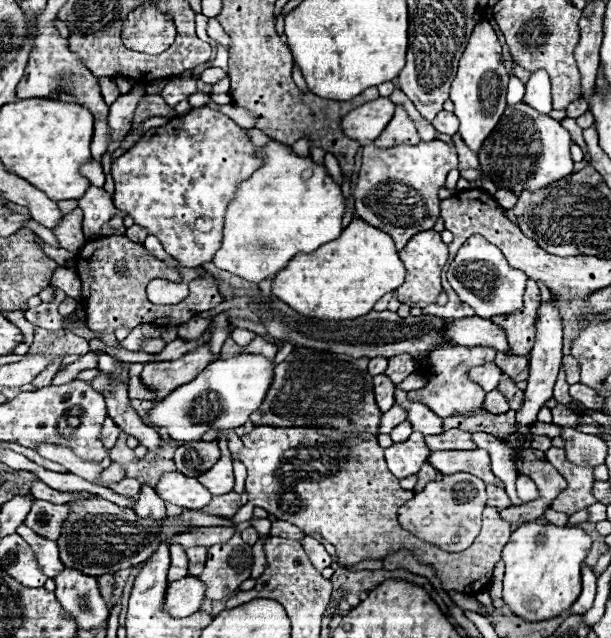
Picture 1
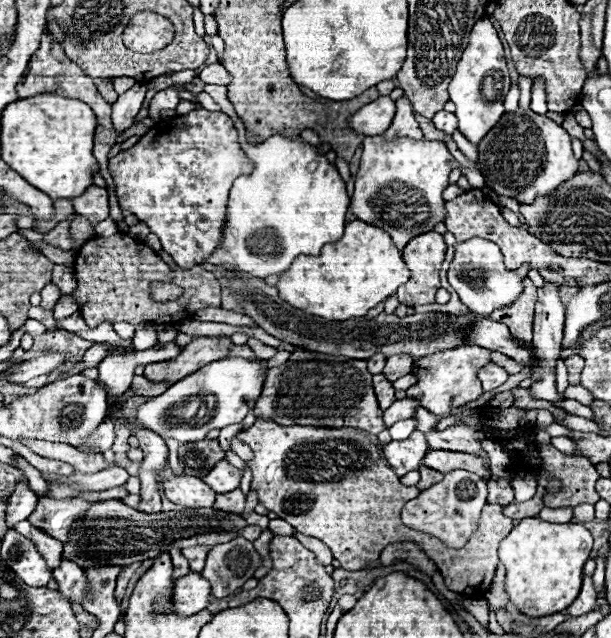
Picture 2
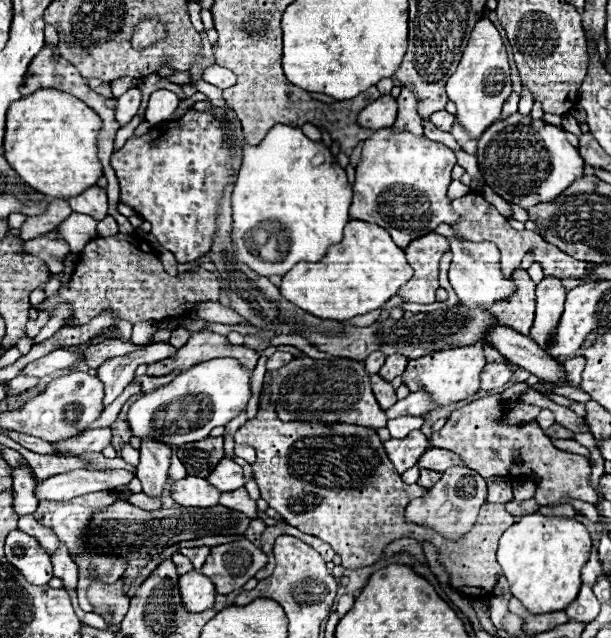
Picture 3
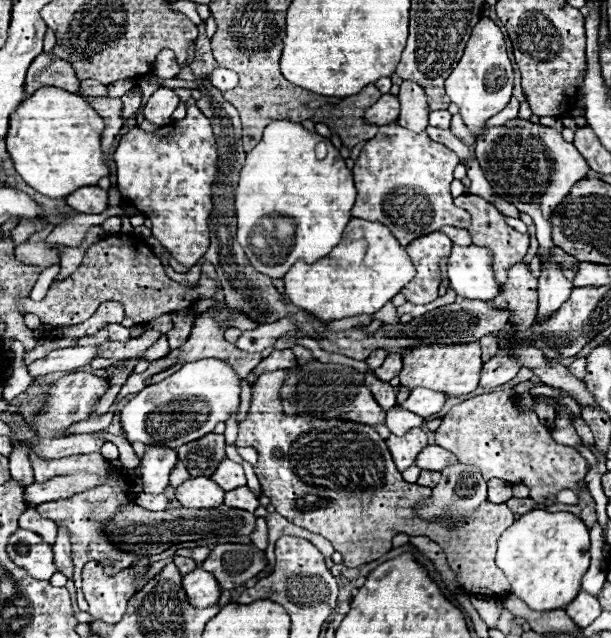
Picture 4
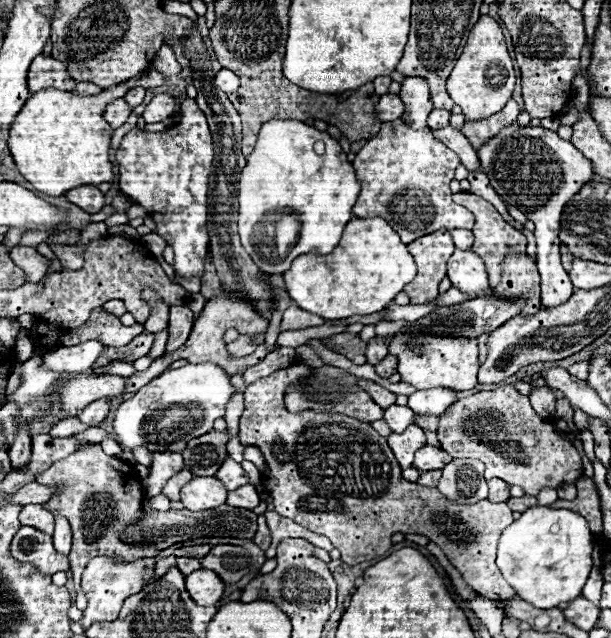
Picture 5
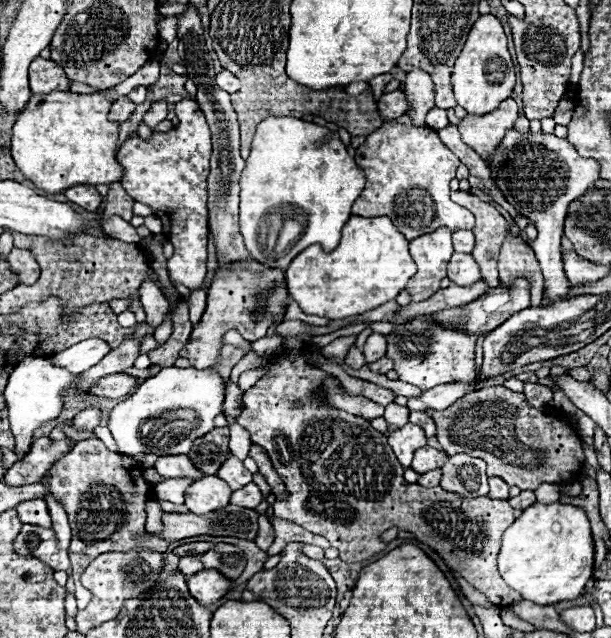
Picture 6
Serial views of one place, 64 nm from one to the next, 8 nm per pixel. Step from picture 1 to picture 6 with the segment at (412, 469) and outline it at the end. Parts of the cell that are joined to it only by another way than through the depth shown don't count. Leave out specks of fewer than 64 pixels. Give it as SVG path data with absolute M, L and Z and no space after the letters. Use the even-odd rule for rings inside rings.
M408 422L408 424L402 426L400 430L388 434L388 442L392 444L392 450L396 452L400 464L402 464L404 468L408 468L410 462L412 462L414 452L416 452L418 448L426 446L426 436L424 436L424 430L422 430L420 426Z

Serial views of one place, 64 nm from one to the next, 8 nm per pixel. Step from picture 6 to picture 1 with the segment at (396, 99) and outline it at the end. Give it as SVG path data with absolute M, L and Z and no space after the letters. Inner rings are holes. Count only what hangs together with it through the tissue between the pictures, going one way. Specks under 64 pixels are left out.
M388 98L372 100L352 112L348 112L342 118L342 130L350 138L358 140L360 146L364 146L382 134L384 126L388 126L388 122L394 116L394 108L396 106L392 106L392 102L388 102Z

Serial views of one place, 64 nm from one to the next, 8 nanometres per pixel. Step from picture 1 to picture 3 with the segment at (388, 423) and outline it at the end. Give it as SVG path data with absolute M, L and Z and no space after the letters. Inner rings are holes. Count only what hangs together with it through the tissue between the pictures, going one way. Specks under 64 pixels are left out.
M418 390L418 392L412 392L410 396L406 396L404 400L398 400L386 412L386 416L388 418L396 418L396 416L402 416L402 414L408 414L408 416L424 416L424 414L430 414L432 410L436 410L434 398L426 390Z

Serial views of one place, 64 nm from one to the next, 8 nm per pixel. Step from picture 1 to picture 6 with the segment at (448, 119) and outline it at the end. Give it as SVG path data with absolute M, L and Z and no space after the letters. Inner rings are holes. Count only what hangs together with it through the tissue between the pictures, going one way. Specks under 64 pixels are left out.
M432 108L432 110L426 114L426 126L428 126L428 128L432 128L432 130L442 130L444 126L448 126L446 110Z

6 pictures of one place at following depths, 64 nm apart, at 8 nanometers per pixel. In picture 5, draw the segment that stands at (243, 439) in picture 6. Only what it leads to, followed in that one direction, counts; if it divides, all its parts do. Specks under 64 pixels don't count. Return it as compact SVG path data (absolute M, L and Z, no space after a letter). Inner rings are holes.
M236 434L236 436L228 442L228 456L234 458L236 462L242 462L242 460L244 460L244 454L242 454L244 448L246 448L246 446L240 442L240 436Z

